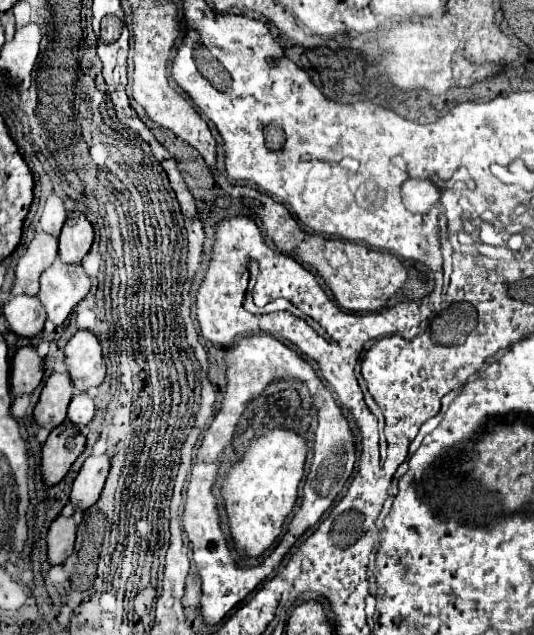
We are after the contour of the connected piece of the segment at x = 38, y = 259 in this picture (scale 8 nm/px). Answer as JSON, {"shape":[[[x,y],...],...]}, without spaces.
{"shape":[[[38,231],[28,245],[24,257],[16,265],[16,291],[26,295],[38,293],[38,277],[44,269],[48,269],[58,257],[58,241],[42,231]]]}

